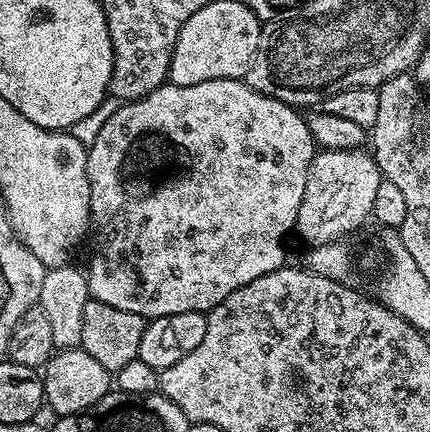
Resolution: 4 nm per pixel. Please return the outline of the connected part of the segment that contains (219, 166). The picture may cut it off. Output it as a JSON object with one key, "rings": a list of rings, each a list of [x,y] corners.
{"rings":[[[213,79],[205,83],[193,83],[189,87],[181,87],[164,83],[159,89],[154,89],[148,97],[142,97],[140,101],[129,101],[118,106],[111,112],[109,119],[105,119],[105,123],[101,127],[101,131],[97,131],[97,135],[90,138],[89,148],[87,151],[87,178],[89,179],[89,191],[91,192],[91,215],[92,218],[98,219],[97,229],[99,225],[99,233],[103,237],[107,237],[107,246],[104,247],[103,253],[99,253],[91,261],[91,270],[86,270],[88,294],[94,300],[103,303],[109,303],[111,307],[117,307],[119,311],[133,311],[133,315],[141,315],[145,319],[154,319],[157,317],[168,317],[169,315],[177,315],[185,311],[197,311],[198,313],[208,314],[213,307],[217,307],[217,303],[221,303],[229,295],[233,295],[233,291],[237,291],[237,287],[245,287],[245,283],[253,283],[253,279],[261,279],[261,275],[269,275],[269,271],[277,271],[284,268],[283,261],[283,240],[295,228],[295,220],[297,219],[297,211],[301,207],[301,195],[305,195],[305,179],[307,172],[311,166],[311,161],[317,152],[315,137],[311,134],[310,124],[305,120],[298,108],[294,105],[286,105],[277,99],[273,99],[269,95],[261,95],[257,91],[253,91],[253,87],[249,87],[246,80],[243,79]]]}

